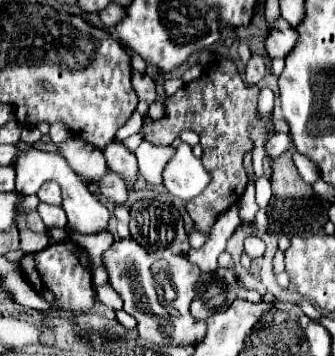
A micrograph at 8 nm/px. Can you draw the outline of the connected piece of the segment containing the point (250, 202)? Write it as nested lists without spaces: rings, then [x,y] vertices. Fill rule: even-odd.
[[[248,187],[244,197],[238,201],[240,203],[240,217],[244,223],[252,223],[254,215],[258,213],[258,205],[254,201],[254,187]]]

